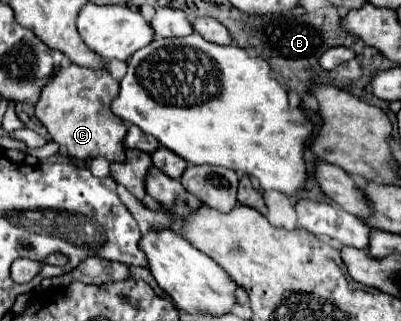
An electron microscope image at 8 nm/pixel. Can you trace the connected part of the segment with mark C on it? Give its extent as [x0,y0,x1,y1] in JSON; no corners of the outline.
[36,65,128,163]

